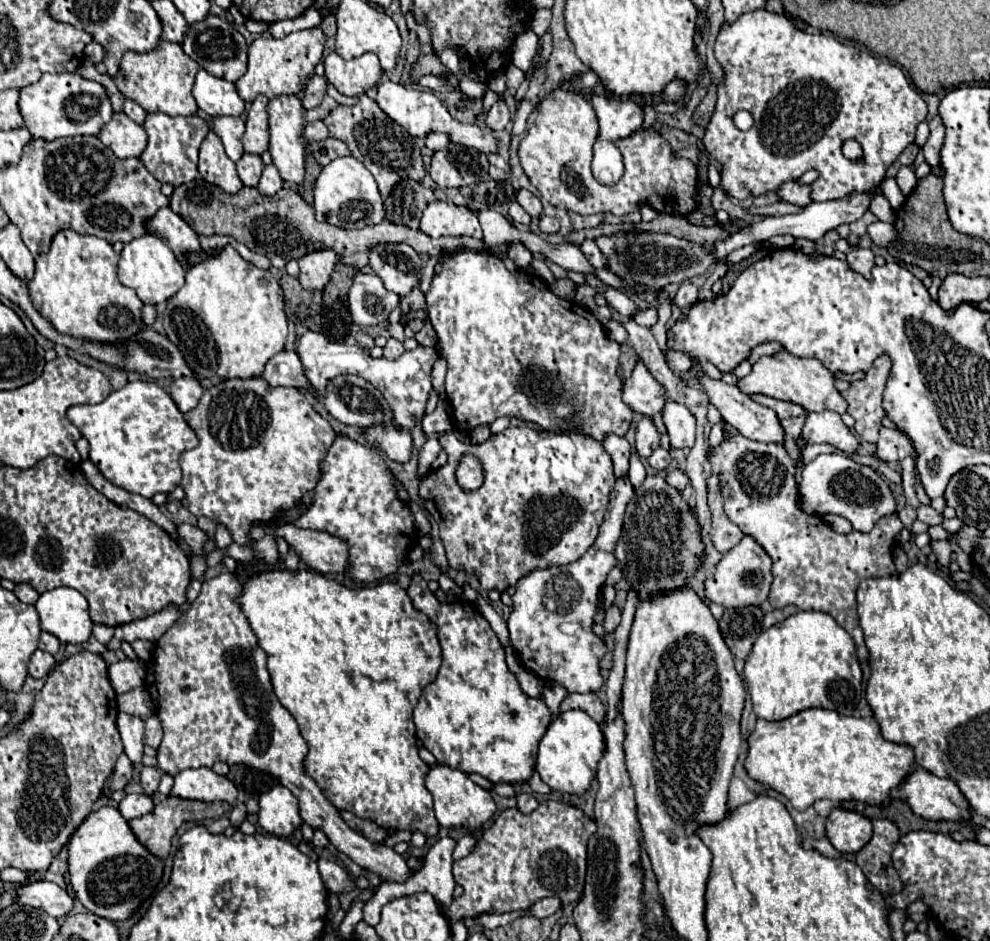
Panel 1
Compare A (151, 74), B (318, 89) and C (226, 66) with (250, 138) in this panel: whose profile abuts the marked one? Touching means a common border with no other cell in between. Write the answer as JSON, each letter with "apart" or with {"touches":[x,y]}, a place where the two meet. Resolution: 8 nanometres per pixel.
{"A":"apart","B":"apart","C":"apart"}

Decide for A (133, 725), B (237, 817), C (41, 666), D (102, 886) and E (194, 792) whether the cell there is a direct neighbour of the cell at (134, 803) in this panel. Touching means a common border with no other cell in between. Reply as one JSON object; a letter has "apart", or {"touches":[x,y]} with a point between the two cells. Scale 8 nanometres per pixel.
{"A":"apart","B":"apart","C":"apart","D":{"touches":[122,815]},"E":"apart"}

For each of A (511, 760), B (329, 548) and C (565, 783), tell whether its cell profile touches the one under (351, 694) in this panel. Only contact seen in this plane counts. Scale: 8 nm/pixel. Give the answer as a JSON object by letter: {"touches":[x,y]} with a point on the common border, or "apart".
{"A":{"touches":[428,684]},"B":{"touches":[313,570]},"C":"apart"}

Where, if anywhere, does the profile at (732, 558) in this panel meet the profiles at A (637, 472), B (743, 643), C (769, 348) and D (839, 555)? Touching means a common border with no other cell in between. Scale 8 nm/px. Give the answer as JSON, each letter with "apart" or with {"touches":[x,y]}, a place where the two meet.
{"A":"apart","B":{"touches":[742,606]},"C":"apart","D":{"touches":[768,556]}}

